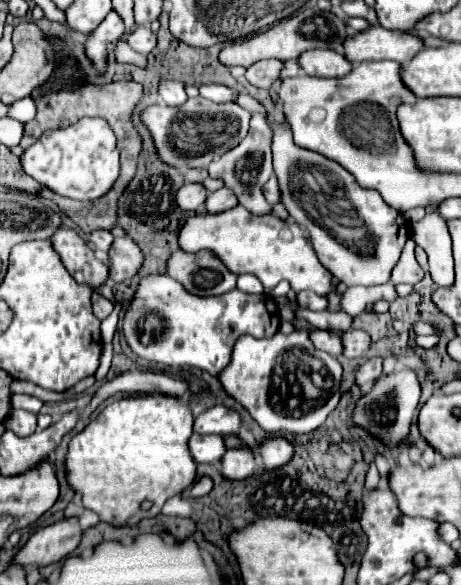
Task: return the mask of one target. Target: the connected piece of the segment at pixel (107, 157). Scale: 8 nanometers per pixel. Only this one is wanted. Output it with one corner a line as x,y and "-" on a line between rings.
80,119
74,125
64,129
46,131
40,139
24,149
20,155
20,165
24,171
46,185
58,195
78,199
78,201
94,201
102,197
118,177
120,161
116,149
116,137
104,119

